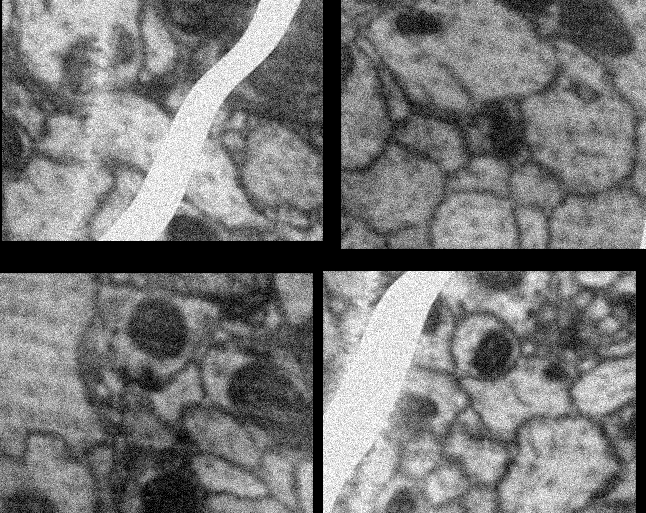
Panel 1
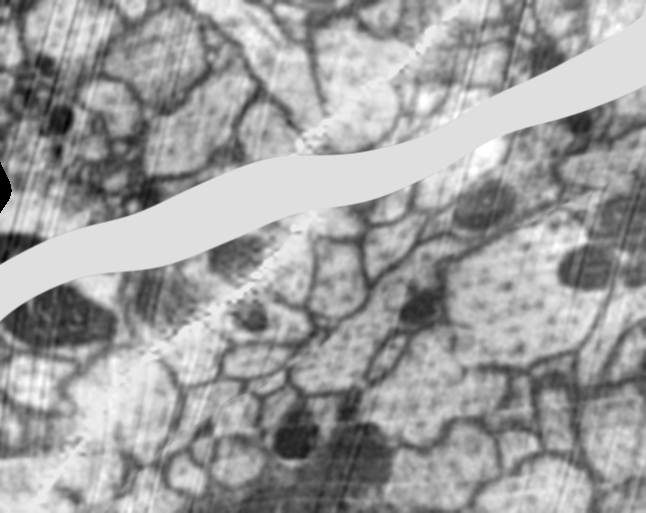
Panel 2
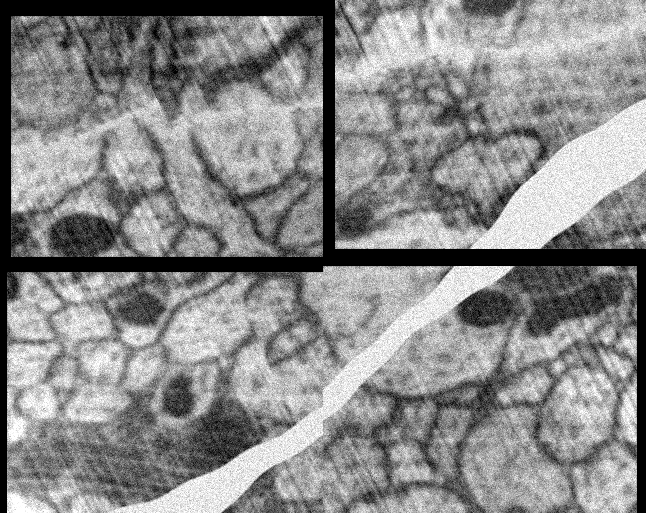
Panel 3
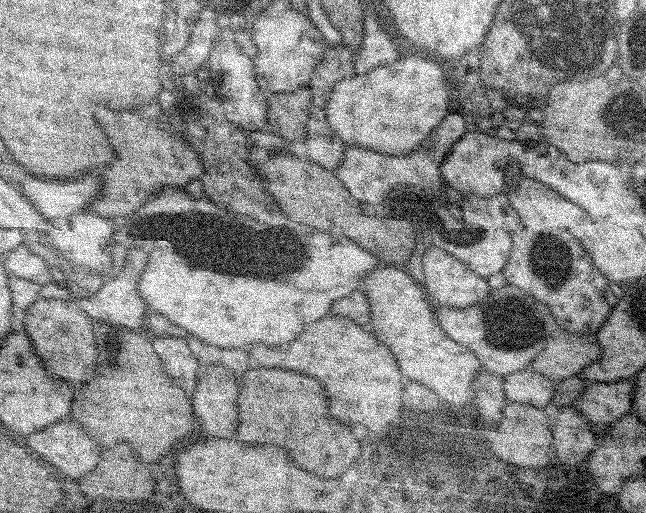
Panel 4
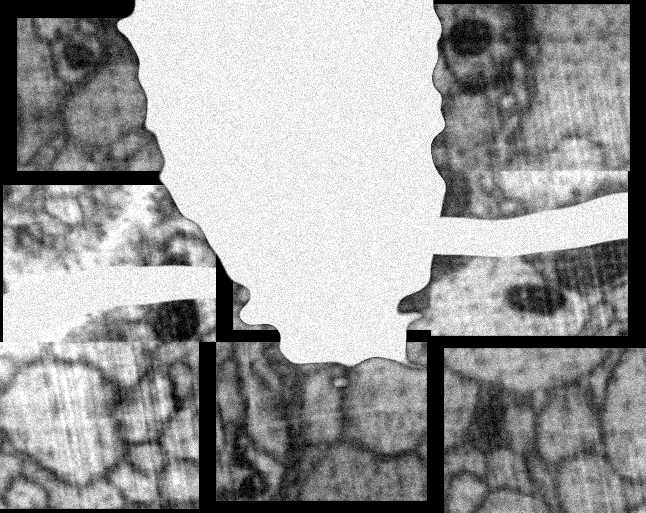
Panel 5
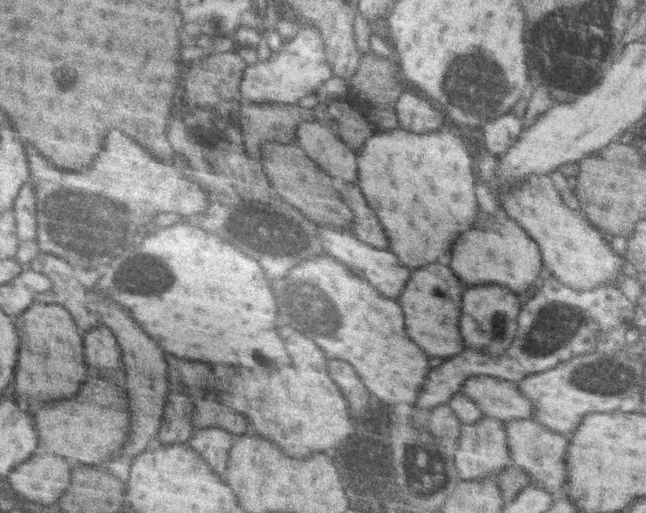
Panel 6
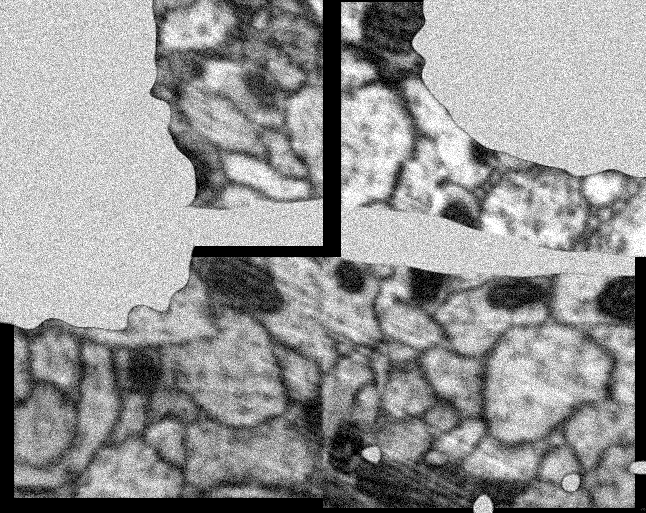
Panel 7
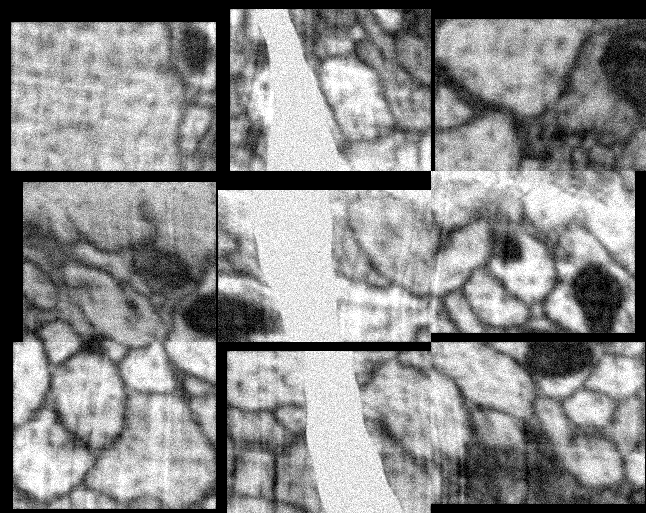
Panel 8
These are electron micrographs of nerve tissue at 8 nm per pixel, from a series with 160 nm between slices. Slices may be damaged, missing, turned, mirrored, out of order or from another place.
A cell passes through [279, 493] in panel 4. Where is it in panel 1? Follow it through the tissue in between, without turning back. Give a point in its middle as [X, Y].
[474, 232]

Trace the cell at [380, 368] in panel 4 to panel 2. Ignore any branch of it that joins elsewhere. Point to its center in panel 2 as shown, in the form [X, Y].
[411, 405]

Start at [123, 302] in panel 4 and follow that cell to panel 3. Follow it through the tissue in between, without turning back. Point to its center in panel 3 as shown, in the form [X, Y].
[530, 385]

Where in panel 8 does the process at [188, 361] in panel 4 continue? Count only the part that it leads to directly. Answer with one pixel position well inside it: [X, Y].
[211, 412]

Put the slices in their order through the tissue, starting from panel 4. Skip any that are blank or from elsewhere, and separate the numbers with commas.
4, 8, 3, 2, 6, 7, 5, 1

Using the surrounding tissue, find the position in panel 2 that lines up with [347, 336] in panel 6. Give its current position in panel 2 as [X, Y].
[394, 328]

